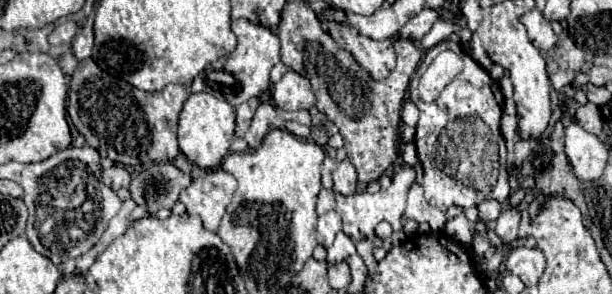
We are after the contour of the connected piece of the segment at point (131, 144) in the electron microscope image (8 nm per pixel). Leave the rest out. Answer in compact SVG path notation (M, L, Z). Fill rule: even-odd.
M85 59L79 61L79 67L71 77L67 113L85 141L95 145L103 157L123 165L137 165L137 161L159 163L173 161L179 153L177 123L185 99L187 91L183 85L167 85L161 91L145 93L123 79L107 79L107 73L91 59Z

